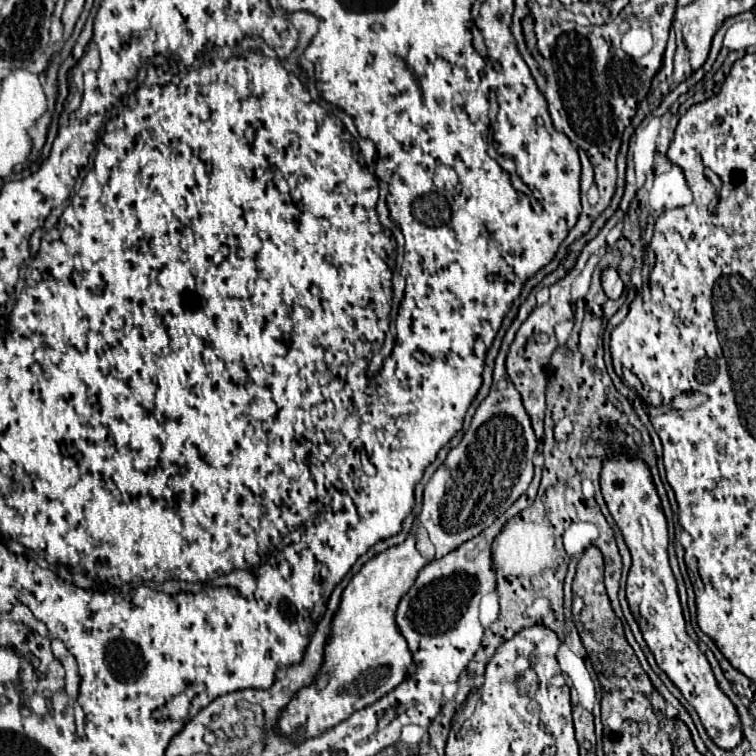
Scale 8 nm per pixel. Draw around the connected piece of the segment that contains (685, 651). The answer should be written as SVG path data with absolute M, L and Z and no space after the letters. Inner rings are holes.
M607 459L601 471L601 491L609 513L621 529L633 557L633 565L627 577L627 601L649 649L655 655L657 665L669 675L683 697L695 707L711 741L721 749L735 747L735 743L739 743L739 739L743 737L741 721L735 705L719 689L707 657L699 651L697 643L685 631L677 583L667 559L667 521L661 511L661 501L647 465L643 463L643 459Z

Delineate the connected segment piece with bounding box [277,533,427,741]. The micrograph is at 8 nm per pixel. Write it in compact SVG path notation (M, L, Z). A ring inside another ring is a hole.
M409 533L401 545L389 547L375 559L367 561L349 581L343 591L341 607L333 617L333 635L325 645L321 675L329 673L329 677L319 675L311 687L301 689L299 695L291 699L277 725L281 735L291 737L293 741L317 737L347 719L351 713L373 705L383 695L391 693L407 677L413 655L405 637L399 633L395 611L401 597L415 583L417 573L427 565L427 559L419 553L415 543L415 535ZM319 679L325 679L325 685L319 685Z

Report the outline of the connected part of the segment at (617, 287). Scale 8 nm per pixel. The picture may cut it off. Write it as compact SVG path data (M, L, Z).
M607 267L601 271L601 285L609 299L619 299L623 293L623 281L619 279L619 275L613 267Z

